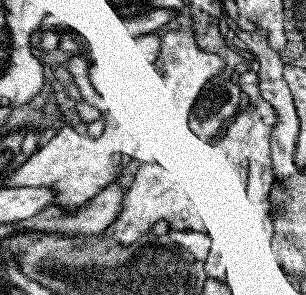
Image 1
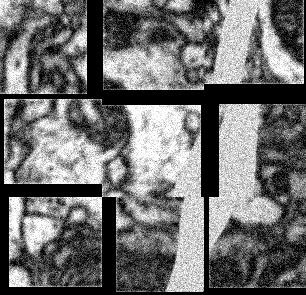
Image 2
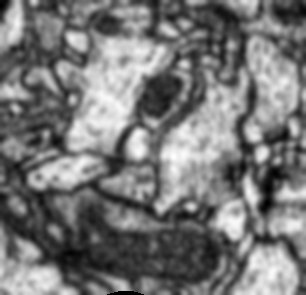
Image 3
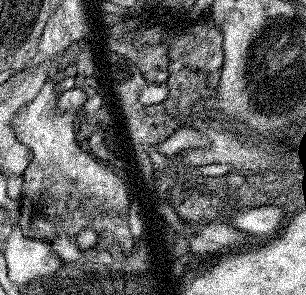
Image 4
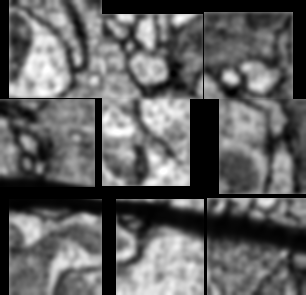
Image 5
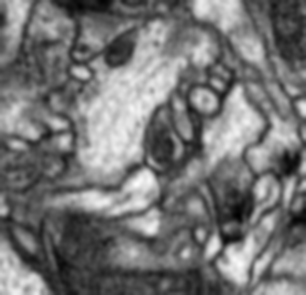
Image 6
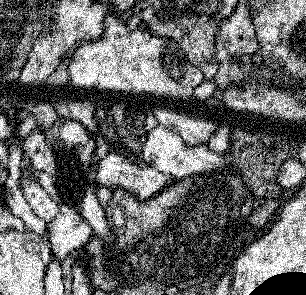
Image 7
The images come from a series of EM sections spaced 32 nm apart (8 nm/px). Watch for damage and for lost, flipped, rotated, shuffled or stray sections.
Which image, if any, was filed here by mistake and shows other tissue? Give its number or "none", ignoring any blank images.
5

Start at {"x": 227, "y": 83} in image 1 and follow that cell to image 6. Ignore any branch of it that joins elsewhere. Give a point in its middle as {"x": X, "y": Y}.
{"x": 164, "y": 146}

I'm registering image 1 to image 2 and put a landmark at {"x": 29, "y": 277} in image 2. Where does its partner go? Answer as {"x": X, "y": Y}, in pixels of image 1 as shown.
{"x": 204, "y": 286}

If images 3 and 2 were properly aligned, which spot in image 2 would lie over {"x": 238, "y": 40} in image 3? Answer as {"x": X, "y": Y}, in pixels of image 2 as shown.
{"x": 11, "y": 71}

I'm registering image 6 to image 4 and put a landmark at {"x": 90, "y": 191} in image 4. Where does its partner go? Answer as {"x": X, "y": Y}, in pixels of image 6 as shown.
{"x": 195, "y": 193}

